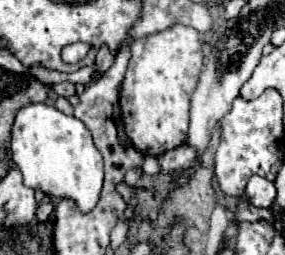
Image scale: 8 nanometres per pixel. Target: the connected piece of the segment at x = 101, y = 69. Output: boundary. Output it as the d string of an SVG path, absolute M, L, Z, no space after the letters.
M100 46L98 48L98 54L96 54L96 74L98 76L104 76L106 74L106 70L110 68L114 64L114 56L110 54L110 50L106 48L106 46Z

